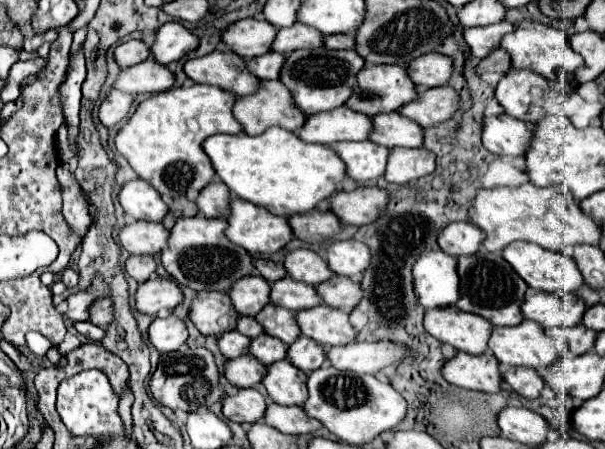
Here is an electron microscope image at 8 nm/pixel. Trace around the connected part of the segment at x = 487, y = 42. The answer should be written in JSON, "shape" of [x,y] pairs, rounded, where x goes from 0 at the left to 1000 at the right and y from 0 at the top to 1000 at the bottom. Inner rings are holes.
{"shape":[[[828,45],[825,53],[812,53],[812,58],[769,62],[765,80],[769,80],[772,102],[779,107],[782,129],[795,134],[795,129],[802,129],[805,120],[812,120],[812,116],[825,102],[831,76],[841,76],[851,58],[855,58],[855,53],[848,53],[848,49]]]}

